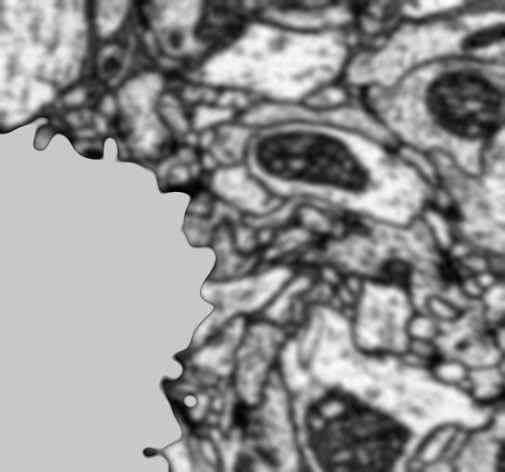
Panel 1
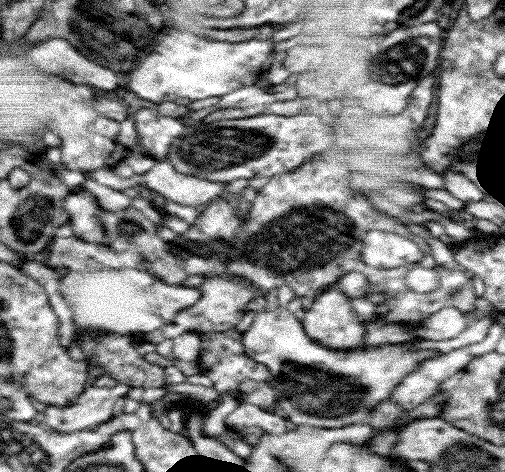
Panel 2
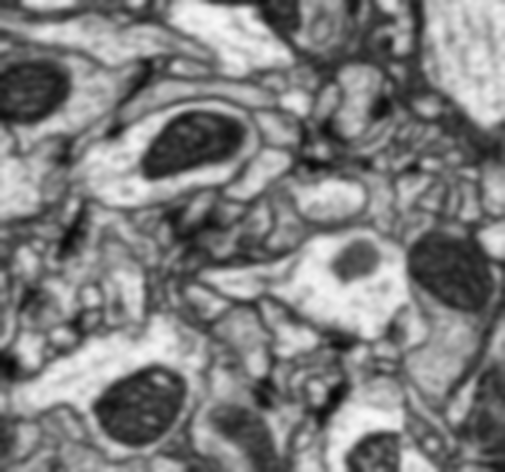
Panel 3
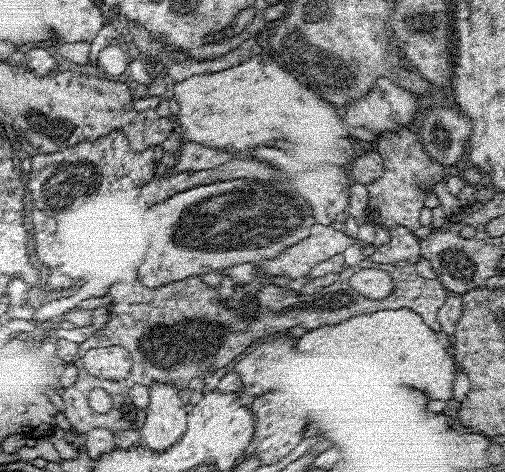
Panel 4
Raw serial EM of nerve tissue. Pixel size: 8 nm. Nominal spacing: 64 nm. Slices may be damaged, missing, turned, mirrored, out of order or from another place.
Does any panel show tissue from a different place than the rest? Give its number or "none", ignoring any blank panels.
none

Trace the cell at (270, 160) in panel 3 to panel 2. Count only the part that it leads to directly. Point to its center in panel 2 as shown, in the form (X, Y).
(164, 178)

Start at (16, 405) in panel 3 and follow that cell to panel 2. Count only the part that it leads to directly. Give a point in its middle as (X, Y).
(274, 339)

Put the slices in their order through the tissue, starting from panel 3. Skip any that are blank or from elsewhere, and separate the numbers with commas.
3, 1, 4, 2

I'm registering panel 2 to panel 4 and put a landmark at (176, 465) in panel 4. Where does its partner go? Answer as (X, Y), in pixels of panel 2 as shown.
(322, 355)

